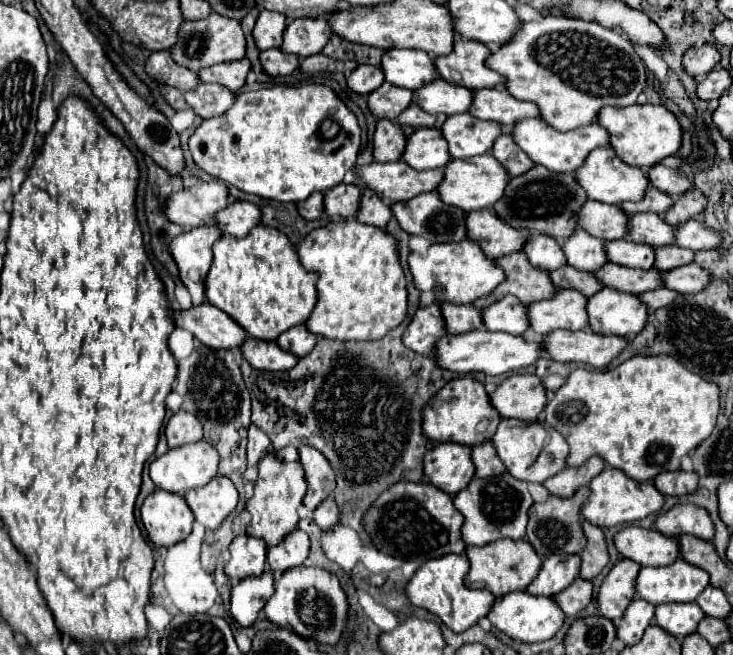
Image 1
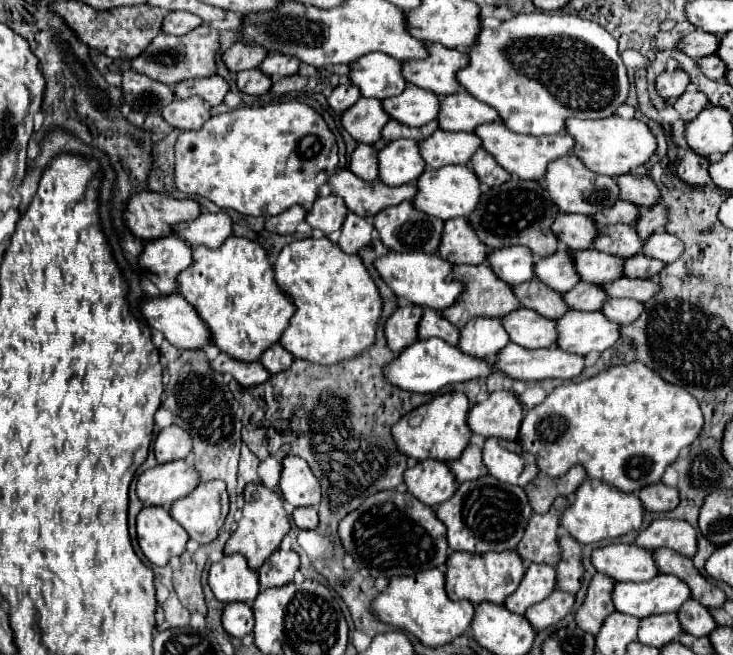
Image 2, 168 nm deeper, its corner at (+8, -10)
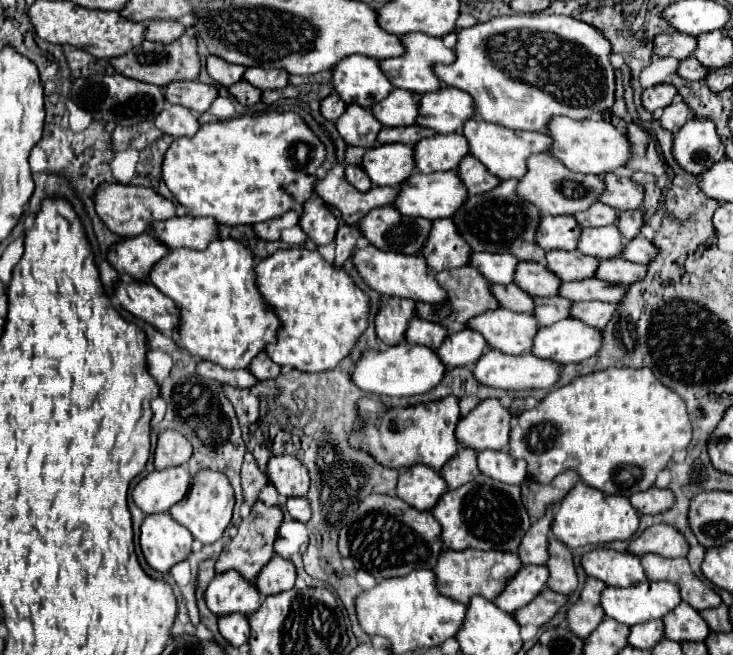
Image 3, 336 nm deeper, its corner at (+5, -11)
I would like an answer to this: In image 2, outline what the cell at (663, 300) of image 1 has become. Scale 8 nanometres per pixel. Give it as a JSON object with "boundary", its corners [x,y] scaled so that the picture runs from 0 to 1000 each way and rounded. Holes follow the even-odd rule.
{"boundary":[[[831,456],[831,463],[825,463],[820,475],[834,490],[847,493],[847,496],[858,496],[874,481],[877,463],[874,460],[864,460],[864,456]]]}

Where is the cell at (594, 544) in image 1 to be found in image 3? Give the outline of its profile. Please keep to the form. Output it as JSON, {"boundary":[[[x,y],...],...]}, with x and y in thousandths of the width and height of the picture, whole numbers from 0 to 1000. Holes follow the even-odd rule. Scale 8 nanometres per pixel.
{"boundary":[[[759,821],[748,824],[748,843],[750,852],[745,858],[750,879],[748,879],[748,898],[759,901],[764,907],[780,907],[789,895],[789,879],[783,867],[783,852],[778,837],[764,831]]]}

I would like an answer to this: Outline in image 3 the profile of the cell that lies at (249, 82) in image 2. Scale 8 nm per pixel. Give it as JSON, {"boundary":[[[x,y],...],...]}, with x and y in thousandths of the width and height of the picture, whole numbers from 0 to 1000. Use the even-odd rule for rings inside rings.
{"boundary":[[[327,122],[327,125],[317,128],[317,131],[311,134],[311,140],[314,140],[314,147],[319,147],[330,162],[344,162],[344,159],[349,159],[349,156],[355,153],[355,144],[357,144],[352,134],[347,134],[344,128],[338,128],[336,122]]]}

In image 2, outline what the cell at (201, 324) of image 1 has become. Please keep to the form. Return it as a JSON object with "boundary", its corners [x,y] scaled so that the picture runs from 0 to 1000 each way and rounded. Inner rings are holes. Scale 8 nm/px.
{"boundary":[[[247,450],[201,453],[192,466],[201,493],[220,505],[225,518],[247,533],[277,533],[285,524],[285,502]]]}

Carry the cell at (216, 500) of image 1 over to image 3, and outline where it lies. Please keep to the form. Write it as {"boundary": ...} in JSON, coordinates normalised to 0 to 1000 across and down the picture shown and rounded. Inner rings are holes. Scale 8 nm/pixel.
{"boundary":[[[273,718],[265,727],[256,757],[251,757],[251,763],[246,763],[232,776],[232,788],[243,800],[256,806],[267,824],[273,824],[276,831],[289,831],[303,818],[308,803],[314,800],[317,776],[319,776],[319,748],[311,730],[295,718]]]}

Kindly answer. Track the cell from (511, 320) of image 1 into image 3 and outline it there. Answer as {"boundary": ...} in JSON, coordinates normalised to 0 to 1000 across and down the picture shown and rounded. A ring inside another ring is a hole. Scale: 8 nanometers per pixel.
{"boundary":[[[636,501],[608,513],[606,525],[595,534],[595,540],[600,544],[600,553],[608,556],[608,562],[622,562],[647,556],[655,547],[655,540],[660,540],[663,528],[663,519],[652,507],[641,507]]]}

